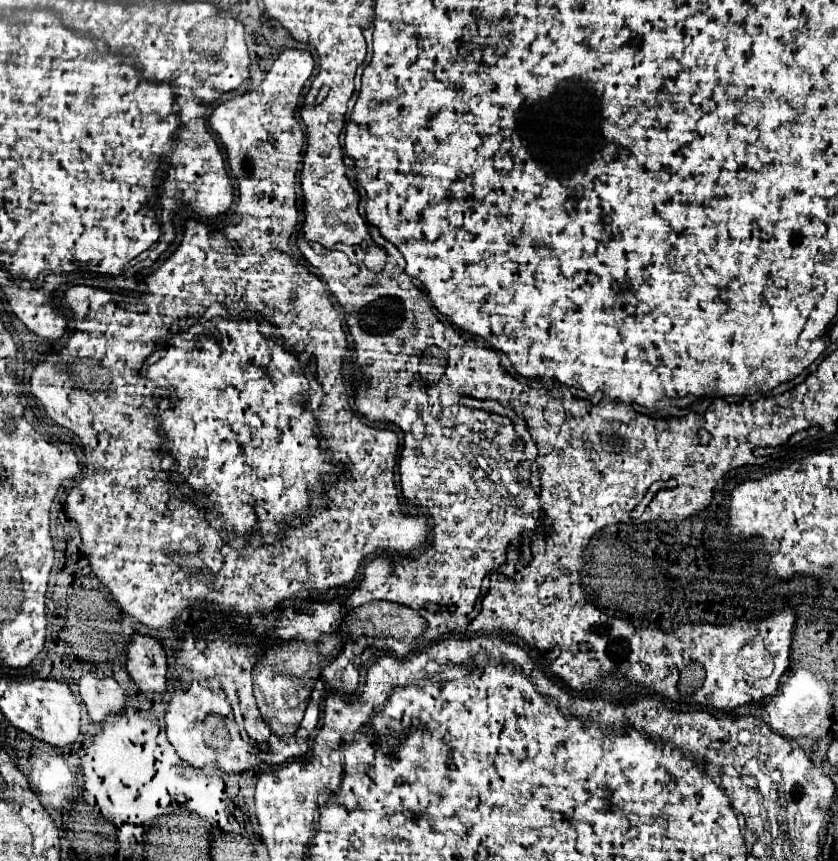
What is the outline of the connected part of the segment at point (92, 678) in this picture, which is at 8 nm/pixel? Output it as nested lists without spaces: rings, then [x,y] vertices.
[[[93,672],[79,680],[79,694],[93,722],[101,722],[111,714],[119,714],[125,704],[125,694],[113,678],[99,678]]]

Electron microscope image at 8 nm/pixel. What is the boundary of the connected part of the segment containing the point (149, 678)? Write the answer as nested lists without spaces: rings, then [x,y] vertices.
[[[133,632],[127,644],[127,672],[143,692],[165,694],[165,652],[155,638]]]

